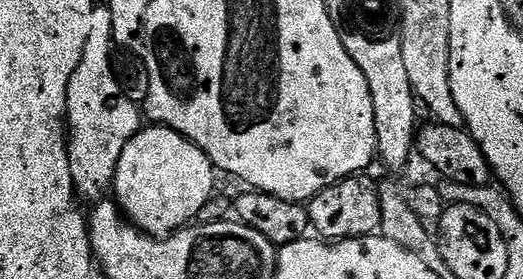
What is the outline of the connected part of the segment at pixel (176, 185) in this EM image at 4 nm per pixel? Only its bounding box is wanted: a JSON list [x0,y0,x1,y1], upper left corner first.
[112,125,215,237]

